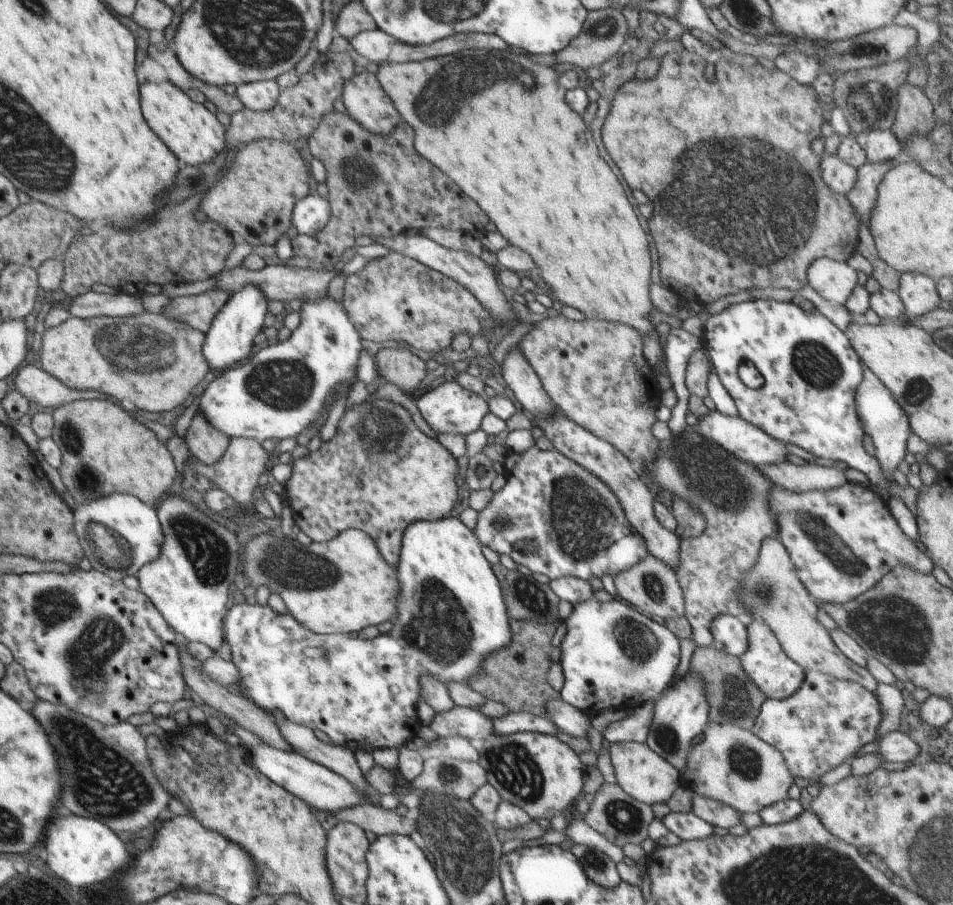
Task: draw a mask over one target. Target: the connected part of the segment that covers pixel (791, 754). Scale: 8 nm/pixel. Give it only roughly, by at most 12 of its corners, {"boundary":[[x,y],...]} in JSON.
{"boundary":[[808,670],[751,732],[793,778],[818,781],[875,741],[881,708],[858,682]]}

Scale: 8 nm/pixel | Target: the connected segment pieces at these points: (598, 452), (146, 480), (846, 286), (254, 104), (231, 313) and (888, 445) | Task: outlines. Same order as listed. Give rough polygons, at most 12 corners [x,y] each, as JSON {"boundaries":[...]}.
{"boundaries":[[[559,409],[536,424],[555,450],[618,496],[648,553],[676,570],[682,540],[654,496],[610,442]],[[107,397],[52,410],[77,504],[155,506],[179,476],[167,444]],[[818,258],[808,283],[824,300],[845,305],[858,286],[857,271]],[[276,80],[242,84],[237,98],[253,112],[278,103]],[[254,284],[230,296],[203,356],[226,371],[251,355],[268,298]],[[866,364],[857,389],[864,433],[884,478],[907,455],[906,412]]]}

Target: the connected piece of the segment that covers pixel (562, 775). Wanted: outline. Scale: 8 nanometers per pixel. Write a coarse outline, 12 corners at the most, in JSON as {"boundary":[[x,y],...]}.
{"boundary":[[494,734],[479,764],[531,819],[583,795],[579,754],[554,735]]}

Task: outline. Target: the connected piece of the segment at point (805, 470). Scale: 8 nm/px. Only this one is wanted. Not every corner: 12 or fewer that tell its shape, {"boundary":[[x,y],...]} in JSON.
{"boundary":[[810,463],[763,466],[792,493],[839,489],[842,470]]}

